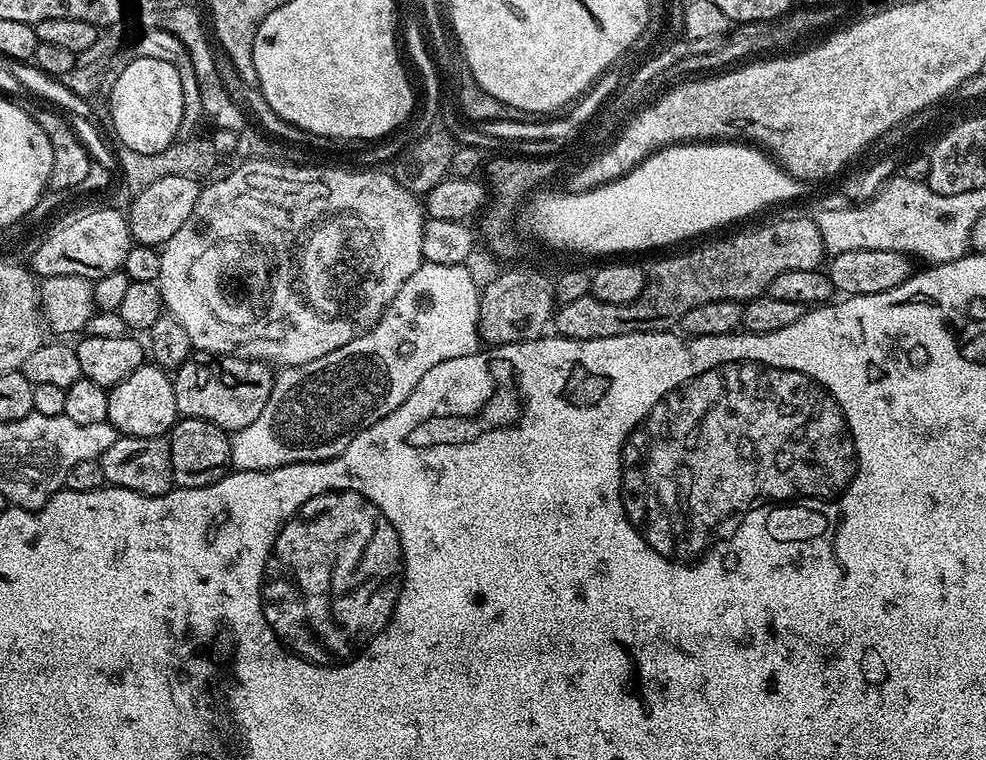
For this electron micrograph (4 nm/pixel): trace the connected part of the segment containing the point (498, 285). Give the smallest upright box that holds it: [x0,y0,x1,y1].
[480,266,554,345]

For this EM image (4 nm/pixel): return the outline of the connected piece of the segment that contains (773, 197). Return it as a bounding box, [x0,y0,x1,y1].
[528,142,805,256]

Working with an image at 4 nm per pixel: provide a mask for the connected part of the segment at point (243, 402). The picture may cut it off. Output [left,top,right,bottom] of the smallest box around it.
[172,351,274,434]

